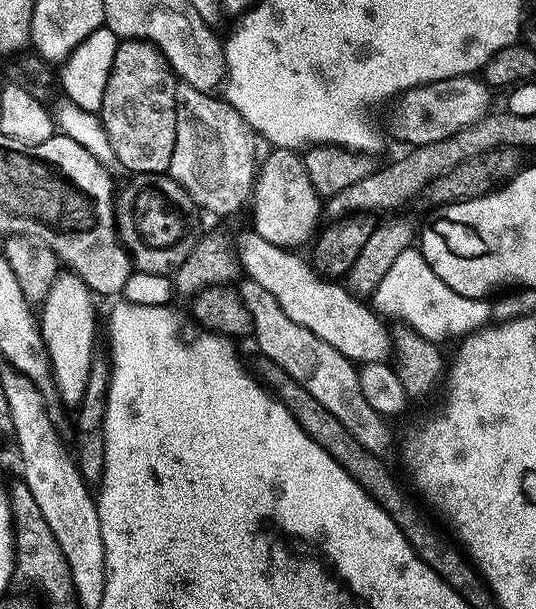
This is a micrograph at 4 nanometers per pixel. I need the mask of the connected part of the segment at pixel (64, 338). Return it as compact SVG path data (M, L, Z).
M61 273L53 281L53 289L49 289L45 302L38 312L39 332L43 334L43 344L47 350L47 361L51 365L51 377L54 390L67 403L78 405L83 402L85 385L91 376L91 360L96 358L95 351L95 302L96 296L74 273Z

